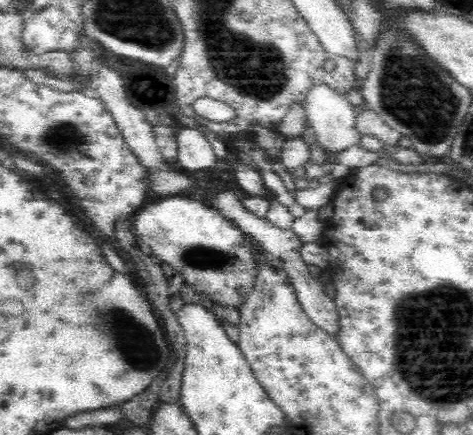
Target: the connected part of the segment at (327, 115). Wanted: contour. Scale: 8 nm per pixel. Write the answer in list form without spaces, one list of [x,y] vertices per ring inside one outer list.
[[[314,83],[304,105],[307,122],[314,130],[316,141],[320,143],[321,149],[326,154],[342,152],[346,148],[358,145],[360,138],[362,138],[362,134],[356,131],[358,111],[354,110],[355,105],[350,103],[346,95],[334,91],[332,87],[326,86],[326,83]]]

